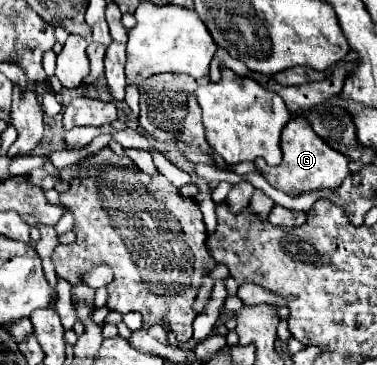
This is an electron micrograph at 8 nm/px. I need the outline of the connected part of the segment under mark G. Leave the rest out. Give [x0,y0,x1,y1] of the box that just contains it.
[257,117,351,195]

